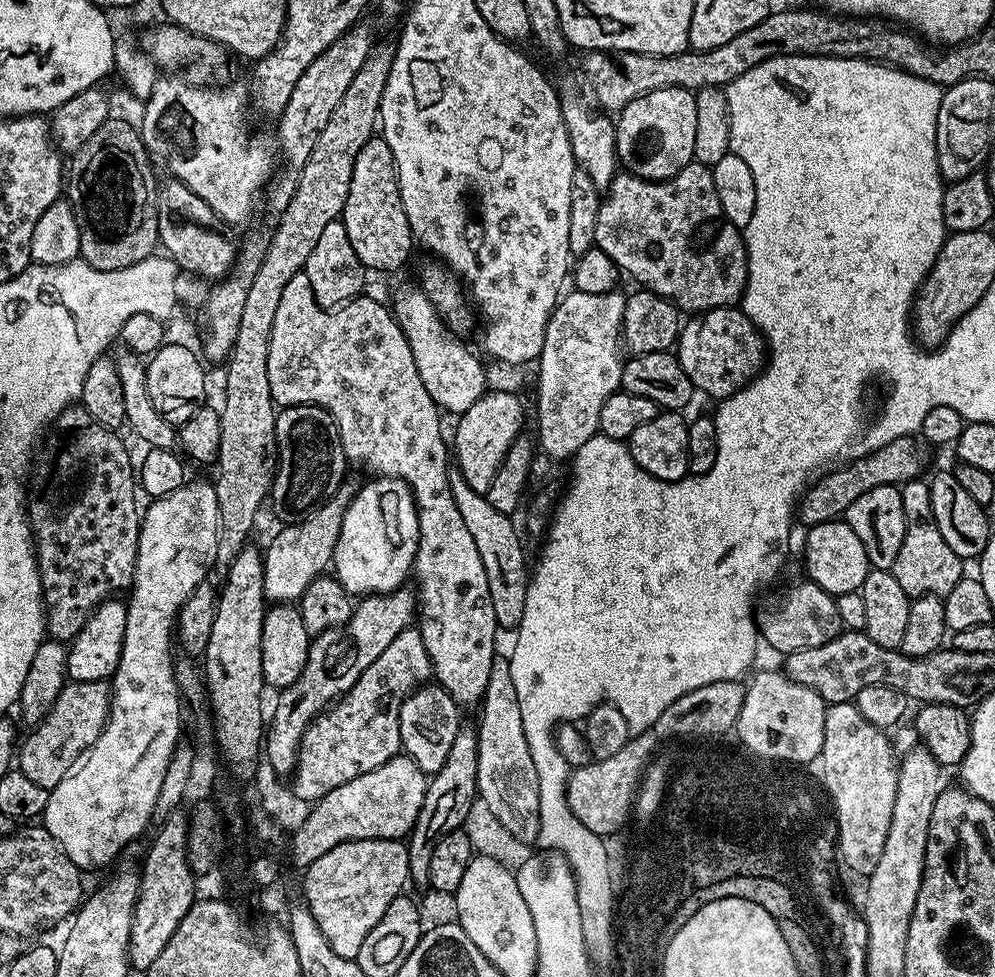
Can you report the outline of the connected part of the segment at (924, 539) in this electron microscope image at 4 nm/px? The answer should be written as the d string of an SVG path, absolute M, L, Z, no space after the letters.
M924 478L908 480L899 485L899 490L902 494L902 510L906 514L908 525L902 538L902 546L898 546L898 558L894 558L891 570L894 578L898 578L902 590L906 590L910 598L948 596L950 590L958 586L960 577L965 575L966 564L958 554L954 554L954 550L950 550L946 538L942 538L942 530L938 530L938 526L932 521L934 510L929 481Z

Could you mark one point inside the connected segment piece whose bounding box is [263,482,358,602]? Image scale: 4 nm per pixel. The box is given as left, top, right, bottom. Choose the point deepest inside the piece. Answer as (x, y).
(298, 554)

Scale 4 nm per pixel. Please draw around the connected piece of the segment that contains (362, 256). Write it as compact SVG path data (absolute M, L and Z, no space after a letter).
M373 134L358 150L358 158L354 162L354 175L350 177L350 194L346 194L342 219L346 226L346 234L350 237L350 246L354 246L354 254L364 263L365 269L376 272L396 272L412 256L414 237L412 227L406 218L406 210L402 206L400 183L396 173L394 154L390 146L384 141L383 135Z

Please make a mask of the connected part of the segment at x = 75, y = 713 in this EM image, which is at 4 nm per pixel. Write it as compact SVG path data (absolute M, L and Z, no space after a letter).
M108 680L65 683L40 723L31 729L32 733L25 740L23 737L18 748L18 771L43 788L50 790L58 786L92 749L106 726L111 708L112 686Z

